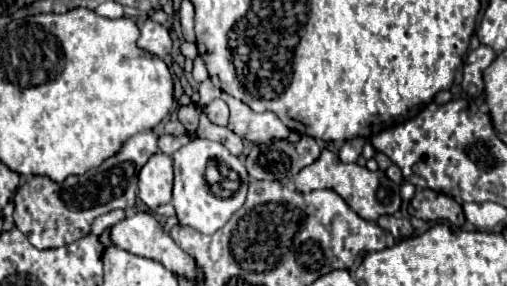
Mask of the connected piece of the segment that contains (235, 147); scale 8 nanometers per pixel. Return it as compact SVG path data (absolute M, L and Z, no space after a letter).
M228 131L228 137L226 137L226 149L232 153L232 155L236 155L236 157L240 157L242 155L242 149L244 149L244 143L242 143L242 139L238 137L238 135L234 135L232 131Z

